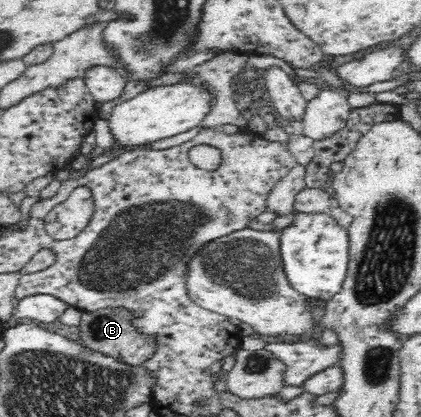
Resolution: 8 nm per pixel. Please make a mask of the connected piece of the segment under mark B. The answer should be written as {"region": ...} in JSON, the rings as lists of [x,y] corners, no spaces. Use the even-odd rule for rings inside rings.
{"region":[[[110,307],[92,312],[82,310],[81,322],[78,325],[80,343],[110,357],[118,357],[118,360],[128,365],[144,365],[157,353],[158,339],[140,332],[133,324],[134,316],[133,311],[125,307]]]}

